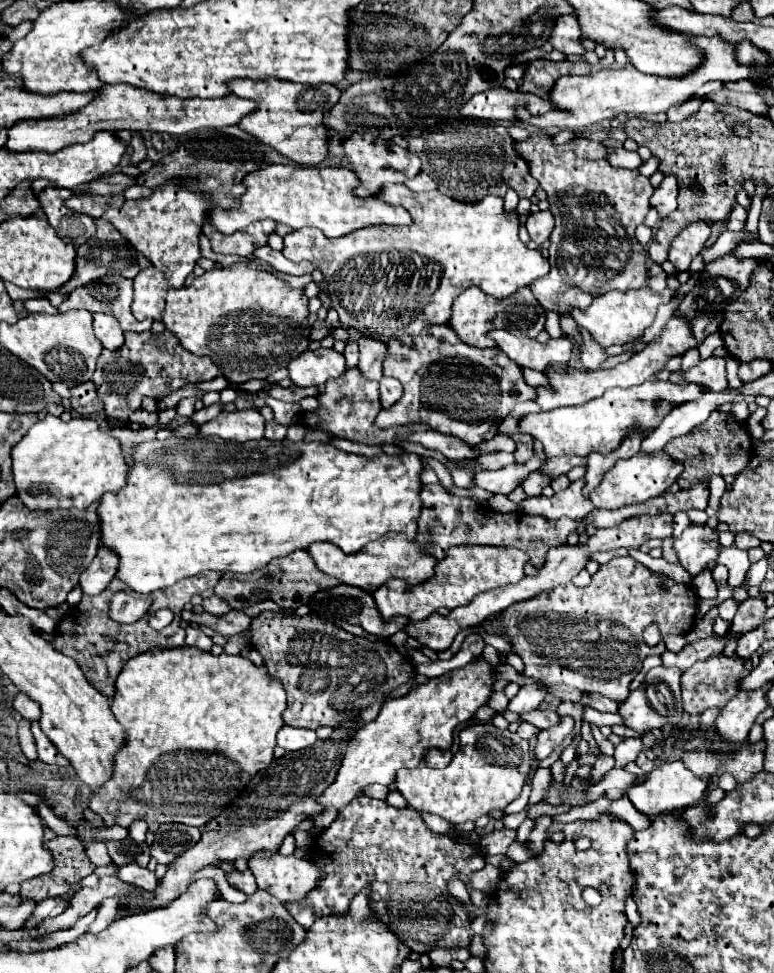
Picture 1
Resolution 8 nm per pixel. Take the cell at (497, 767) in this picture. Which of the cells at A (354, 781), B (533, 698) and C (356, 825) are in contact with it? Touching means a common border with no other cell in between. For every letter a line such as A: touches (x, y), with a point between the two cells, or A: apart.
A: touches (406, 768)
B: apart
C: touches (415, 809)

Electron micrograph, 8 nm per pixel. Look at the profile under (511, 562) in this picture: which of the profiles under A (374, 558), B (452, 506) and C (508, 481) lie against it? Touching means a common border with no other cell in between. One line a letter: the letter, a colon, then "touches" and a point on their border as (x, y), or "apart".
A: touches (404, 582)
B: touches (486, 545)
C: apart

